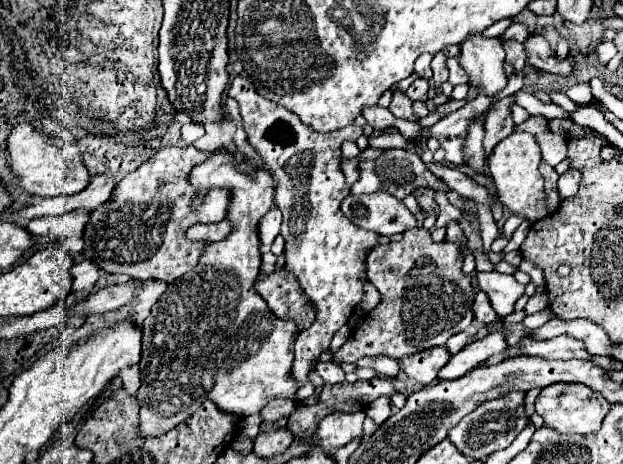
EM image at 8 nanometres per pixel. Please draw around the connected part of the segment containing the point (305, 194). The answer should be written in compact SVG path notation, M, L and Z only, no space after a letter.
M235 76L227 94L239 102L247 142L267 164L271 176L277 178L275 206L283 214L285 270L297 278L303 294L315 306L313 324L301 330L293 342L295 360L289 378L301 388L309 382L309 372L319 354L329 348L335 332L347 324L351 312L365 296L363 288L369 282L367 254L381 238L381 234L351 224L339 208L341 200L349 194L349 186L339 170L341 144L345 140L355 142L363 134L363 128L349 124L341 130L319 134L305 126L293 112L259 96L247 76Z

